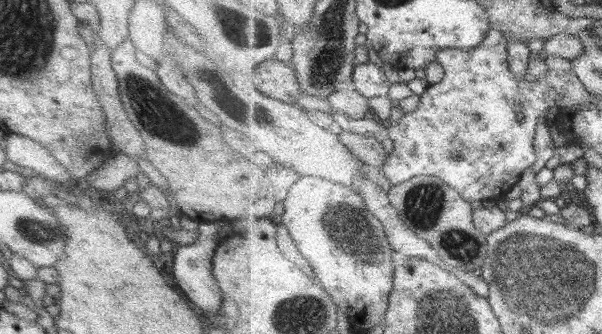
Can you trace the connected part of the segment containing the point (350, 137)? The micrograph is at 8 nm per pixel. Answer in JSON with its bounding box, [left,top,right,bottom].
[339,131,389,168]

